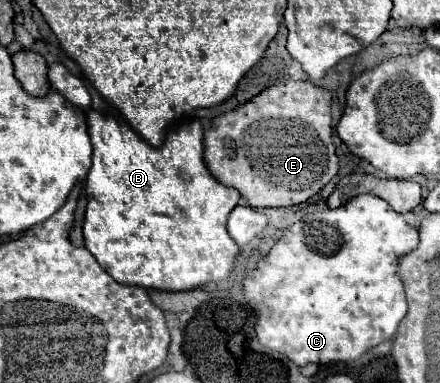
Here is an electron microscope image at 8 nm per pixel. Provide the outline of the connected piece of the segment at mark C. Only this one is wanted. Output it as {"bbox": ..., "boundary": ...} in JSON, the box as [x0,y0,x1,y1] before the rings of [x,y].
{"bbox":[244,194,418,366],"boundary":[[[360,194],[360,196],[352,198],[348,204],[340,206],[340,208],[334,208],[334,210],[326,208],[326,210],[318,210],[318,212],[306,214],[300,222],[296,222],[292,228],[286,230],[286,234],[276,242],[276,246],[258,262],[256,270],[244,280],[244,296],[246,296],[248,304],[258,310],[256,336],[258,336],[260,344],[270,348],[270,350],[276,350],[276,352],[288,356],[294,364],[304,366],[308,362],[330,364],[330,362],[358,360],[370,348],[378,346],[384,340],[390,340],[394,336],[400,320],[406,316],[406,296],[404,296],[404,286],[400,282],[396,264],[398,264],[398,258],[402,258],[412,248],[416,248],[416,244],[418,244],[418,230],[414,226],[410,226],[404,220],[402,214],[394,212],[388,202],[384,202],[384,200],[380,200],[378,196],[372,196],[372,194]]]}

